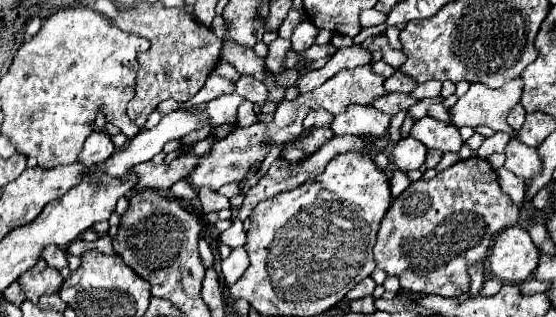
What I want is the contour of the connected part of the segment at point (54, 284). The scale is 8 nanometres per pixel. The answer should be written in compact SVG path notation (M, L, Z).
M39 260L31 270L27 270L23 276L19 276L19 282L23 284L23 292L27 300L39 300L43 294L55 294L59 292L63 278L59 270L53 270L47 266L45 260Z

